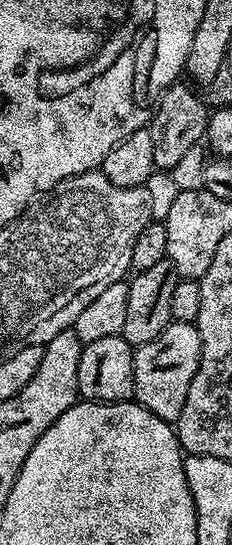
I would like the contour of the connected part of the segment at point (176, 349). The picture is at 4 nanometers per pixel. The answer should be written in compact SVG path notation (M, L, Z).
M171 322L153 341L134 348L135 378L134 398L149 413L161 417L167 423L178 424L181 409L185 409L185 397L189 397L189 385L201 361L201 337L194 323Z

